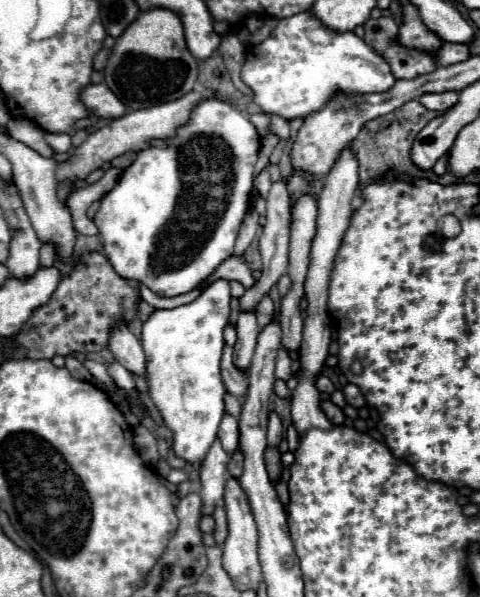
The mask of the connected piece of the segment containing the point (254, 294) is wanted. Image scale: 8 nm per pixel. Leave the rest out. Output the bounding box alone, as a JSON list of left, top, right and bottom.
[239,180,291,312]

